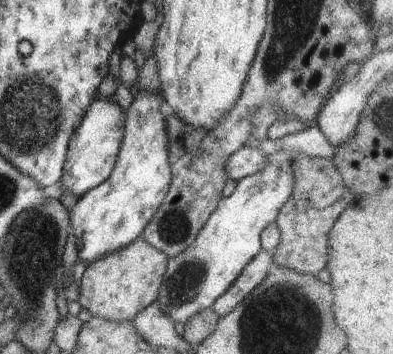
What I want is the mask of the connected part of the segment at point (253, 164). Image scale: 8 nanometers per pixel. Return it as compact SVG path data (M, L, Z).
M242 146L228 157L224 169L228 173L228 179L238 182L243 177L262 171L265 165L268 165L268 154L262 153L260 149Z

